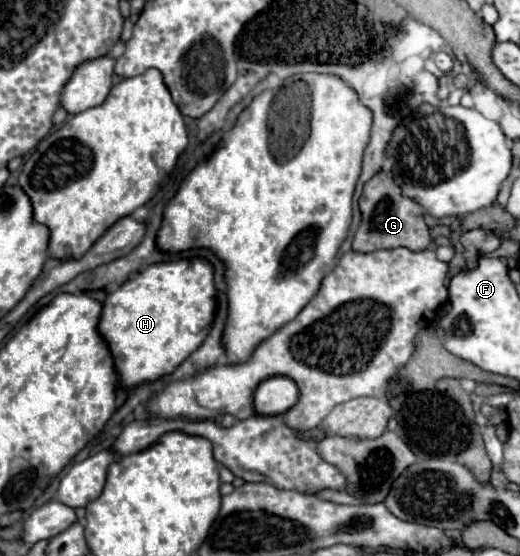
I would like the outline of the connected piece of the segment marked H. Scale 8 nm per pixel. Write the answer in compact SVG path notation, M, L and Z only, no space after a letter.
M203 257L153 263L107 295L99 331L115 357L123 389L169 375L203 343L215 319L215 295L213 265Z

